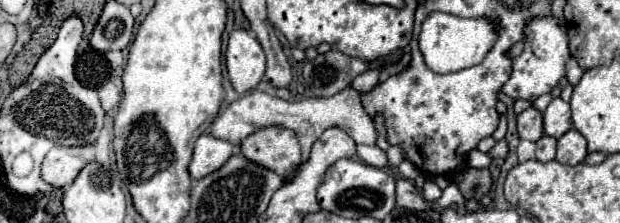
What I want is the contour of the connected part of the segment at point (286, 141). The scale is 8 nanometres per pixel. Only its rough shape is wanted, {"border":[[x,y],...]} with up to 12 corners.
{"border":[[258,129],[242,141],[246,159],[280,177],[302,163],[296,133]]}

